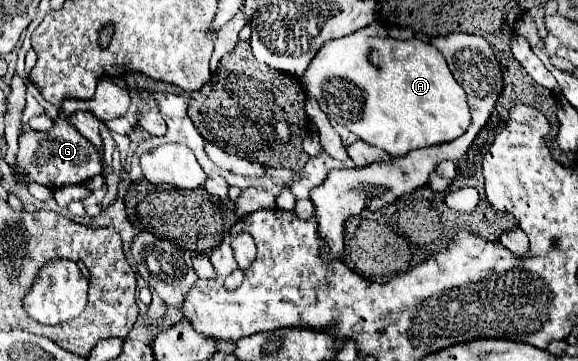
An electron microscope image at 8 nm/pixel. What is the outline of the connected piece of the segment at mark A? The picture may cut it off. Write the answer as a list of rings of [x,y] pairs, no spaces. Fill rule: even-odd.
[[[368,24],[350,36],[328,40],[300,78],[306,94],[320,104],[324,114],[338,116],[352,134],[370,146],[382,148],[392,158],[404,156],[416,148],[444,144],[462,136],[470,126],[466,92],[454,80],[444,56],[432,44],[418,38],[398,42],[386,34],[378,34],[378,30],[378,26],[374,28],[374,24]]]

